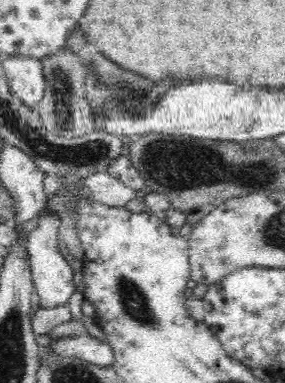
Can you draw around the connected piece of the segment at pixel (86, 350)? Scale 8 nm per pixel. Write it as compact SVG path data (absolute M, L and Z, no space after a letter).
M90 333L72 338L52 339L46 347L54 348L60 355L77 356L97 366L111 366L114 362L114 347L107 339L100 340Z

